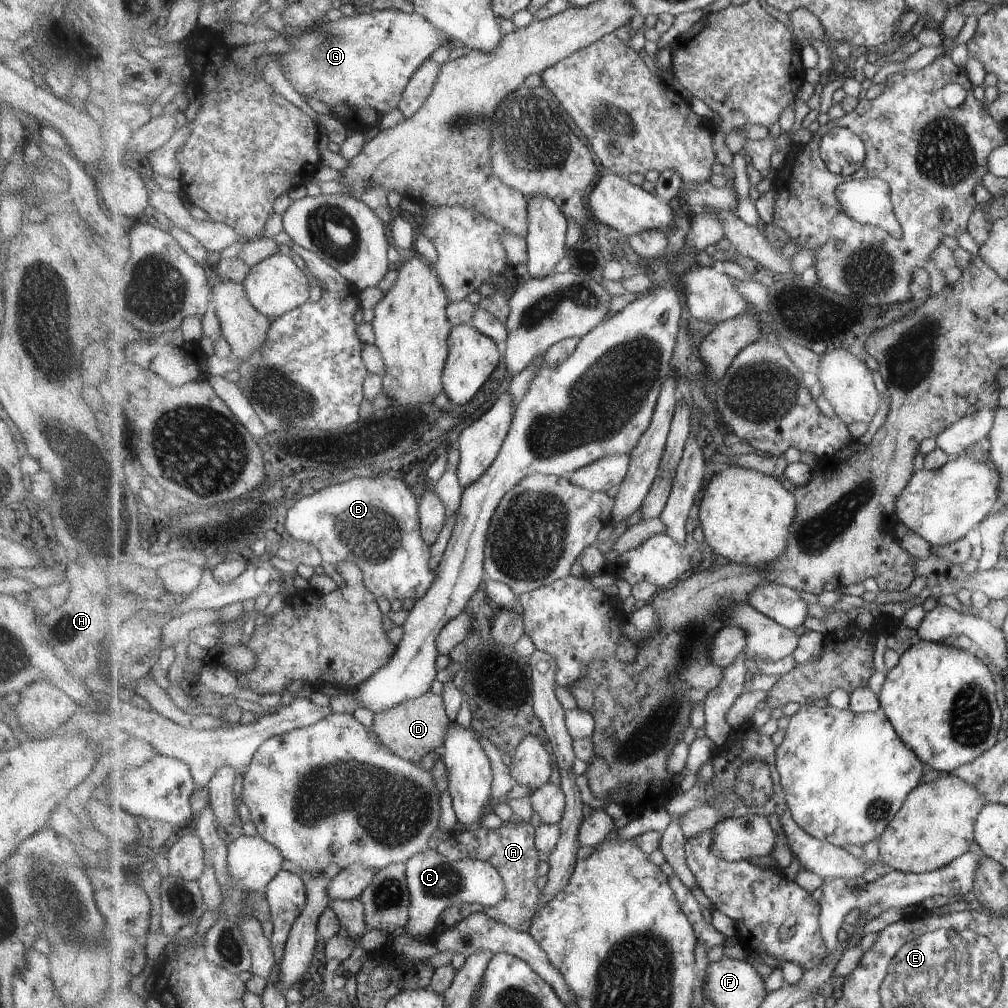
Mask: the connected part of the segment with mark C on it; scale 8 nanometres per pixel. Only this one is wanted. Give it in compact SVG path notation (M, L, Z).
M427 849L412 856L406 865L406 881L411 895L410 919L405 927L415 940L436 943L436 928L440 916L457 902L481 903L486 907L500 904L507 887L497 867L481 859L453 861L437 849Z

